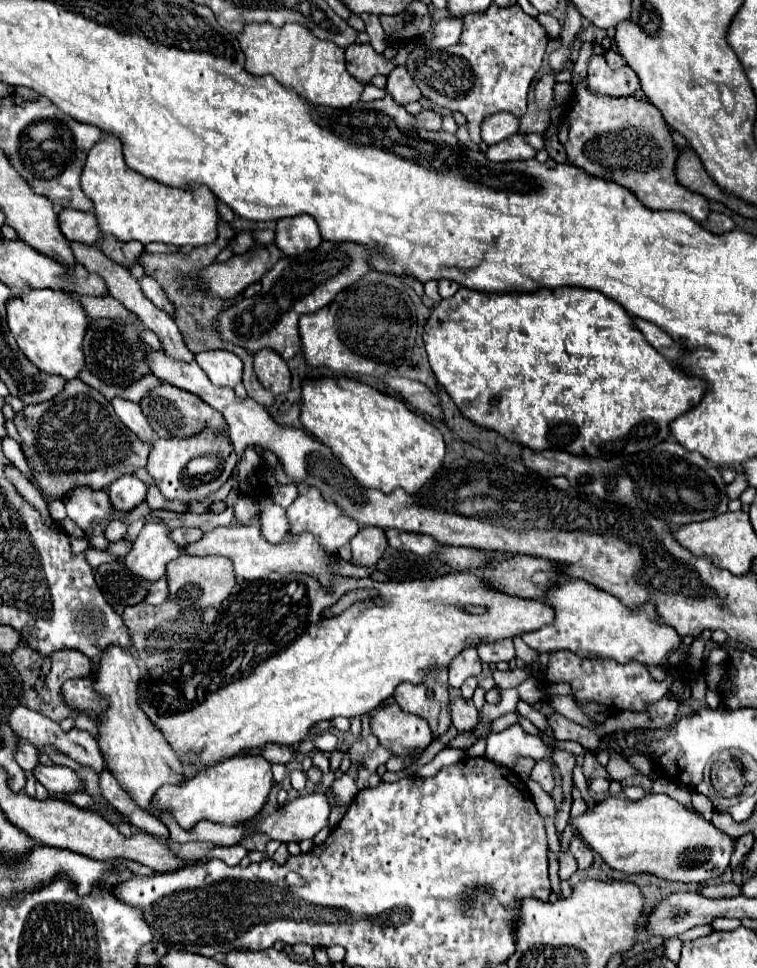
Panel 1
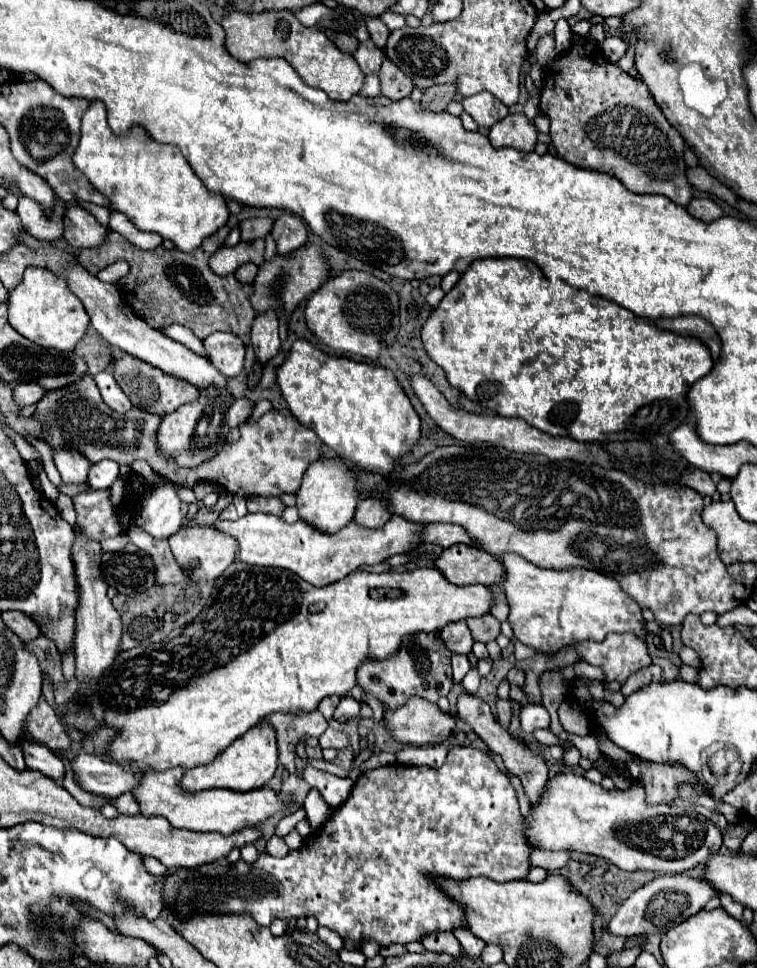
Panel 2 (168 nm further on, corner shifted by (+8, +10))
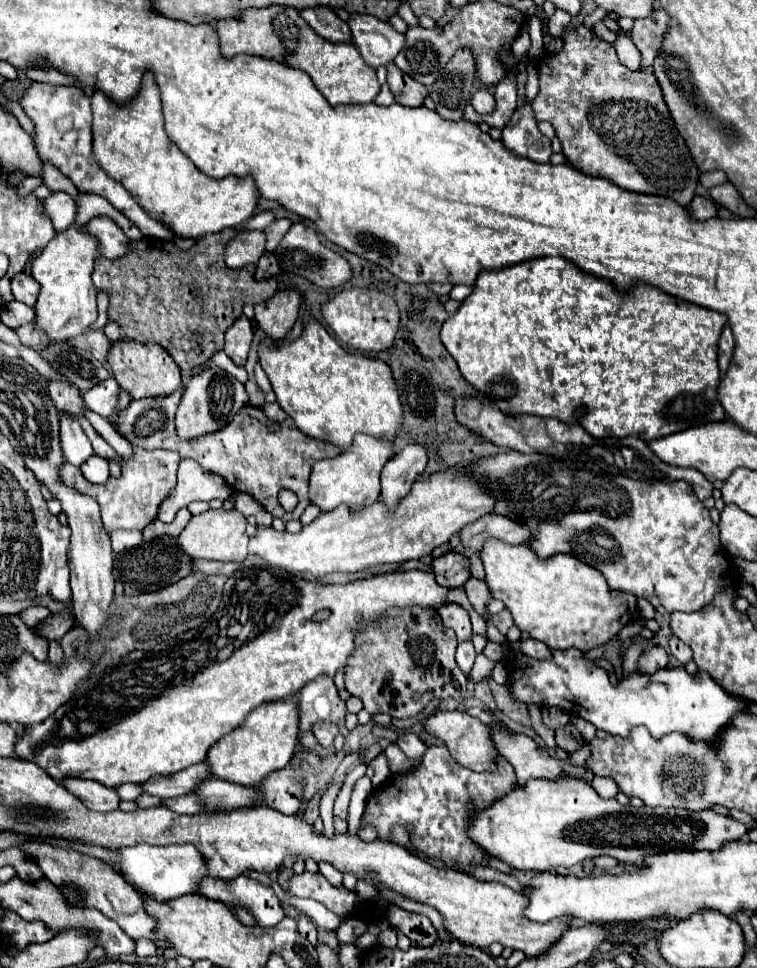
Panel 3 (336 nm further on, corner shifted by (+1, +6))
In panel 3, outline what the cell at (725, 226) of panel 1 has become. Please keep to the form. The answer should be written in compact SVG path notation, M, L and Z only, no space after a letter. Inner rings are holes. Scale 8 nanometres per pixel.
M696 195L696 197L692 199L692 203L688 205L688 211L690 211L690 215L692 215L694 219L698 219L698 221L716 217L716 213L718 213L718 211L716 211L716 205L714 205L710 199L700 197L700 195Z

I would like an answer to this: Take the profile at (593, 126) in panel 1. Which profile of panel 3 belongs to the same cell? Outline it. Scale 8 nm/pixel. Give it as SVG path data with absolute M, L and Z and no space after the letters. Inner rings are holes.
M578 23L572 31L566 31L562 41L562 51L544 57L538 69L540 91L532 101L536 121L548 121L554 125L556 137L562 141L562 153L578 171L592 177L604 177L628 191L662 195L686 207L694 197L700 173L684 139L678 135L656 77L652 73L630 71L628 67L620 65L614 45L600 39L584 23Z

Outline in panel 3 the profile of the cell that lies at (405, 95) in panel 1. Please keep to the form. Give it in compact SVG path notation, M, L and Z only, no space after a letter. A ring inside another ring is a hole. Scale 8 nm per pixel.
M386 65L388 69L388 85L396 97L396 103L404 105L404 107L422 107L424 99L428 97L428 89L414 81L412 77L408 77L406 73L402 73L400 69L396 69L396 65Z

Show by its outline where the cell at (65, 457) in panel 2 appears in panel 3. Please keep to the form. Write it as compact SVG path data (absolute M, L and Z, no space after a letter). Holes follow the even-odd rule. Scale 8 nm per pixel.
M62 413L60 417L60 441L66 461L76 467L80 467L94 453L78 417L70 413Z

